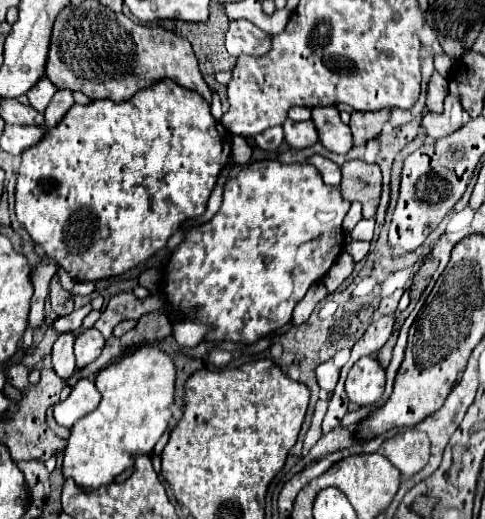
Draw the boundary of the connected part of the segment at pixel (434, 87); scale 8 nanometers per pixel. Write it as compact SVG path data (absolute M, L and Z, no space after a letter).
M437 71L433 73L429 81L429 91L427 91L427 109L433 113L443 113L443 101L449 95L447 89L447 79L441 77Z

